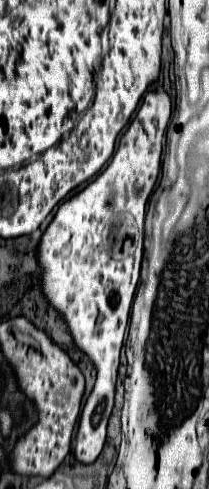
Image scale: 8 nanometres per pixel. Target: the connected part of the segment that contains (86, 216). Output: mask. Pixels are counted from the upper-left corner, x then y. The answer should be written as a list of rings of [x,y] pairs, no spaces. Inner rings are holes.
[[[163,89],[149,91],[143,97],[135,119],[121,135],[119,147],[107,163],[105,171],[101,171],[85,189],[59,205],[53,221],[47,225],[35,249],[35,259],[41,269],[39,283],[45,301],[65,319],[75,347],[83,351],[97,369],[95,387],[79,415],[73,447],[75,459],[83,465],[93,463],[105,445],[105,431],[113,411],[121,348],[124,346],[131,303],[140,279],[147,201],[161,171],[161,143],[169,117],[169,93]],[[121,211],[127,211],[137,221],[139,241],[137,249],[117,249],[115,253],[115,249],[107,245],[105,227],[111,217],[121,215]]]

